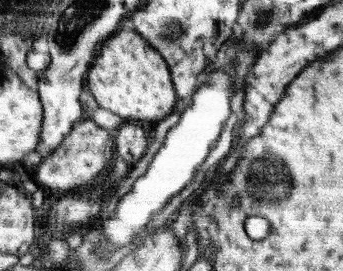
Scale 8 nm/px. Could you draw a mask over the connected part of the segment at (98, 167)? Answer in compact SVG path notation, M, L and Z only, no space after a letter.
M87 118L72 128L67 138L55 151L48 154L40 163L30 167L37 184L45 190L75 190L79 186L99 183L99 172L110 169L111 158L113 158L111 134Z

